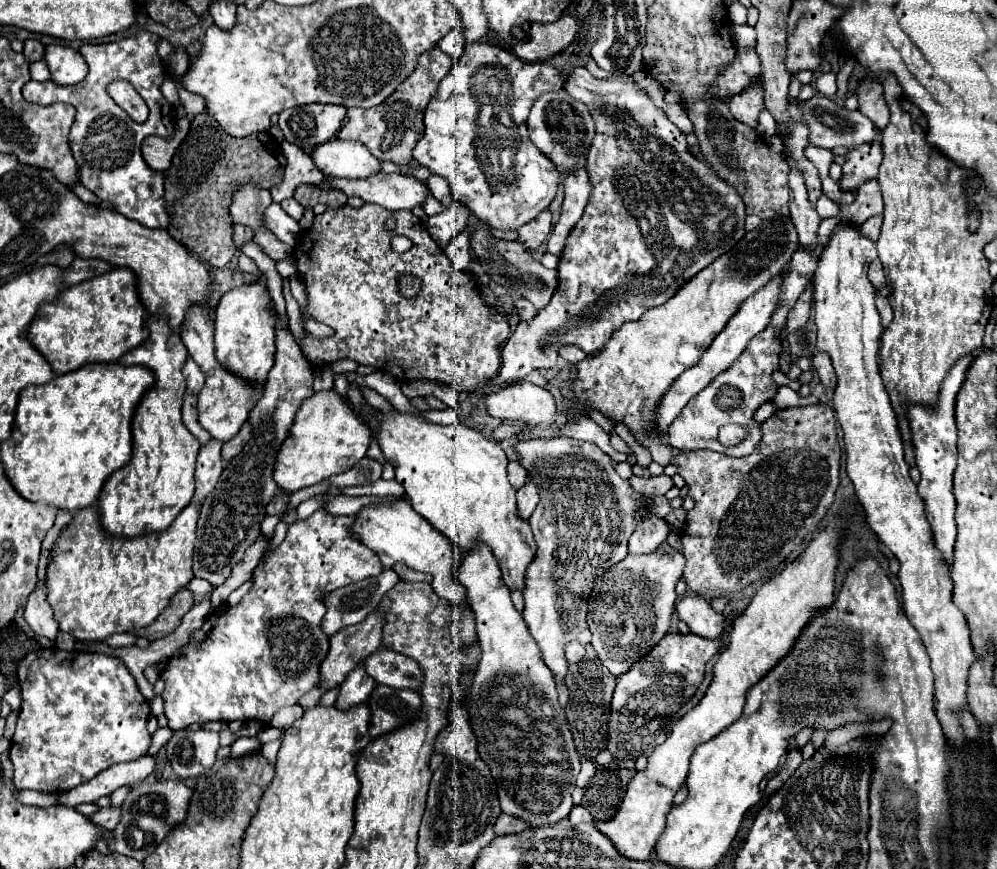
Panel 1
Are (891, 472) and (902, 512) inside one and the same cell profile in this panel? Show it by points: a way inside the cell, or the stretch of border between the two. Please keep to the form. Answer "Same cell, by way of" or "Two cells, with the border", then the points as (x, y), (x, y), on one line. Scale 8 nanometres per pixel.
Same cell, by way of (888, 493)

